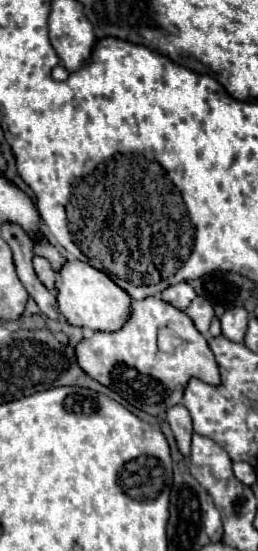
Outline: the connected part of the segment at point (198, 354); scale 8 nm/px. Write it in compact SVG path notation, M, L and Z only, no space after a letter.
M156 296L132 302L130 320L122 330L110 334L94 332L92 338L82 340L76 346L76 358L86 374L114 390L130 406L152 416L162 416L168 408L180 404L190 378L212 386L222 384L216 356L208 340L196 330L192 318Z

